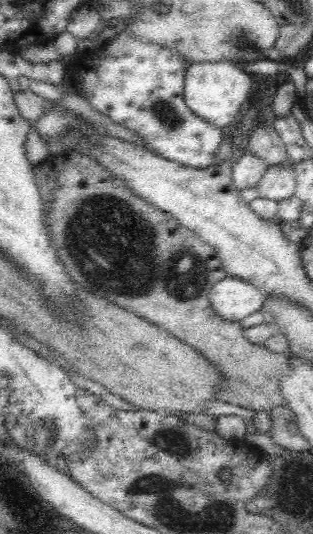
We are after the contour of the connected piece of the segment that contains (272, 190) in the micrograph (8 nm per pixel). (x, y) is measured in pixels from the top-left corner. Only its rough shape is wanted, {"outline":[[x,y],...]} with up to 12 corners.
{"outline":[[291,166],[270,167],[255,186],[259,198],[295,195]]}

